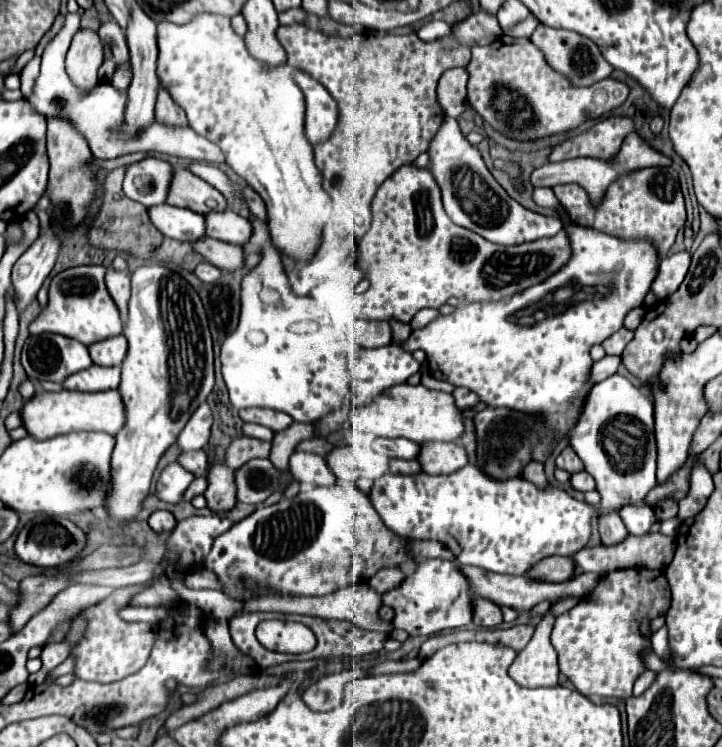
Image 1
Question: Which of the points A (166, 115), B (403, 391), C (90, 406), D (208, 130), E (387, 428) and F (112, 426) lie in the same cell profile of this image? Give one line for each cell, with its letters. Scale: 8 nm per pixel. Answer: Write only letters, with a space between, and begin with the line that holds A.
A
B E
C F
D

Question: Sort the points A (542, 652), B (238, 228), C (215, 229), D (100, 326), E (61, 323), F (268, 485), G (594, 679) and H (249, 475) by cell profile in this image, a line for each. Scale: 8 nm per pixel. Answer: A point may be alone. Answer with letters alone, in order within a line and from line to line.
A
B C
D E
F H
G

